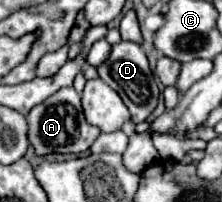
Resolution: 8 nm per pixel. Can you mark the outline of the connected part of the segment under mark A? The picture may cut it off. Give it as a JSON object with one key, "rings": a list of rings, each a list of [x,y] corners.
{"rings":[[[74,88],[58,90],[54,96],[34,106],[26,118],[28,118],[30,146],[36,150],[38,156],[46,156],[54,152],[80,154],[80,152],[86,152],[92,146],[92,142],[100,136],[100,130],[86,122],[82,106],[80,106],[80,94]]]}

